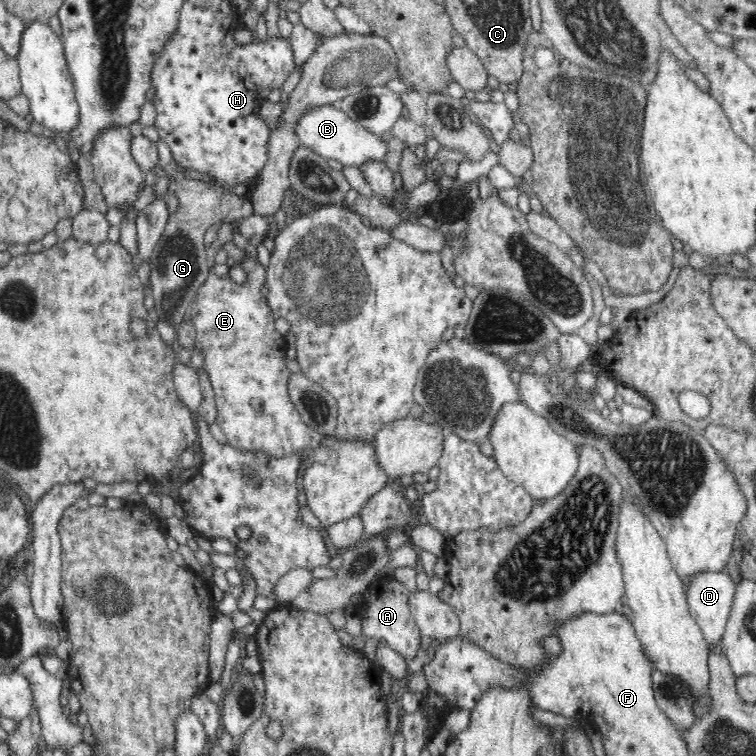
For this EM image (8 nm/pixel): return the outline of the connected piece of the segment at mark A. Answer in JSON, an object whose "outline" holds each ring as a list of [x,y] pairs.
{"outline":[[[383,575],[374,577],[367,586],[356,609],[362,621],[360,635],[363,642],[362,653],[370,661],[376,659],[376,650],[380,646],[399,652],[406,660],[412,660],[416,656],[422,634],[412,619],[410,605],[407,604],[407,596],[410,593],[410,590],[400,581]]]}

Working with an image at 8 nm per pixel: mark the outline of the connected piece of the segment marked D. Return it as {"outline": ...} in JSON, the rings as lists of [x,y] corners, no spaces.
{"outline":[[[702,570],[686,578],[685,593],[689,612],[701,628],[708,646],[714,646],[721,640],[728,618],[730,618],[736,585],[729,572],[726,571]]]}

